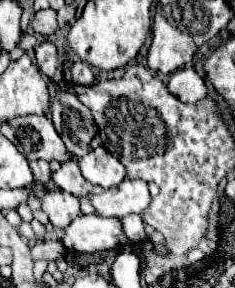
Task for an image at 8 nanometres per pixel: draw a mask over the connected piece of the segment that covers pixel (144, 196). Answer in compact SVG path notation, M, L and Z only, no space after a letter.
M124 180L102 194L88 194L88 200L96 214L124 218L128 214L144 214L150 204L150 192L144 180Z

